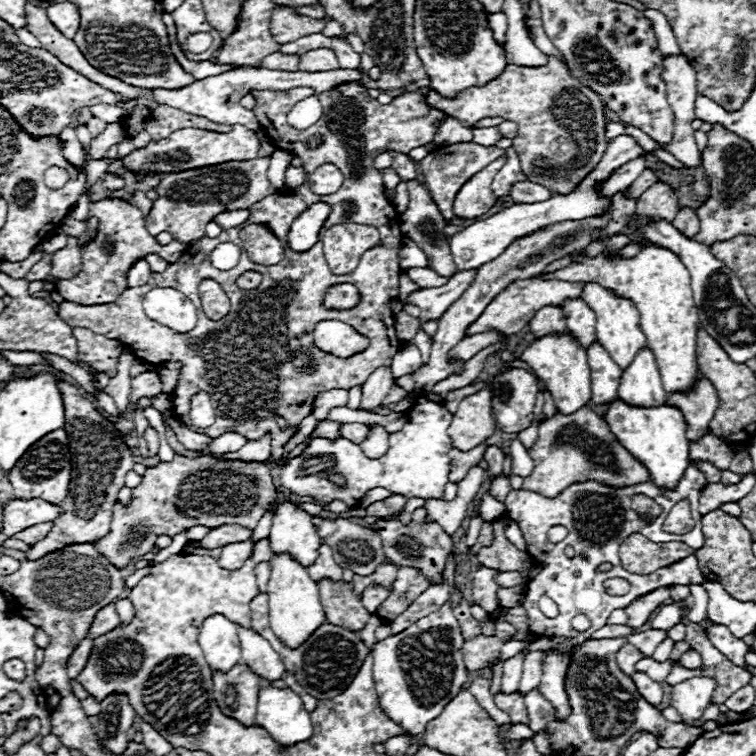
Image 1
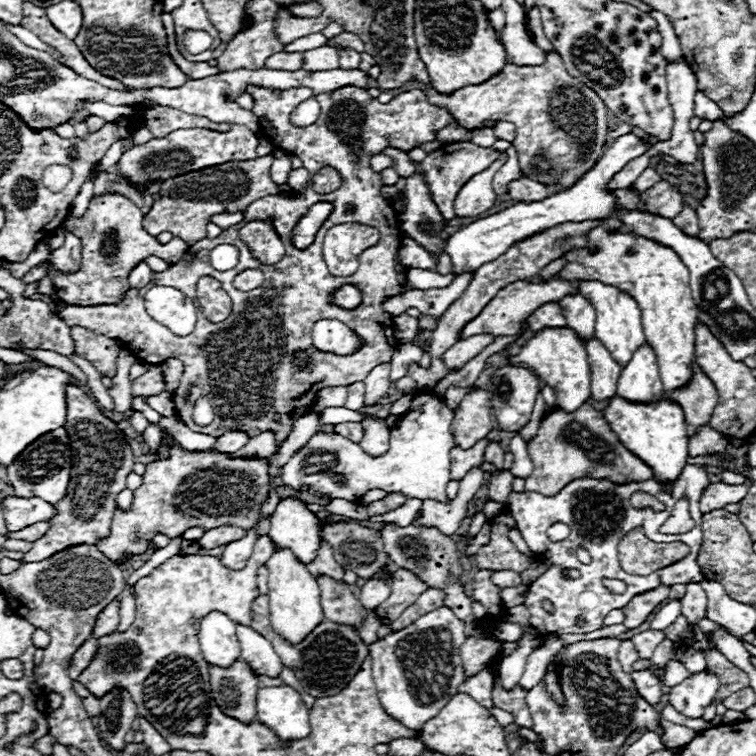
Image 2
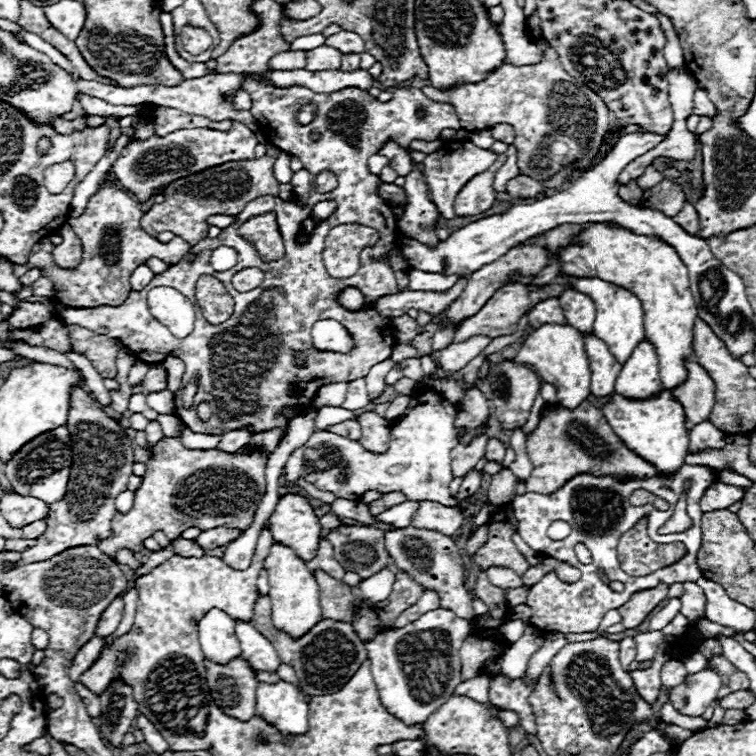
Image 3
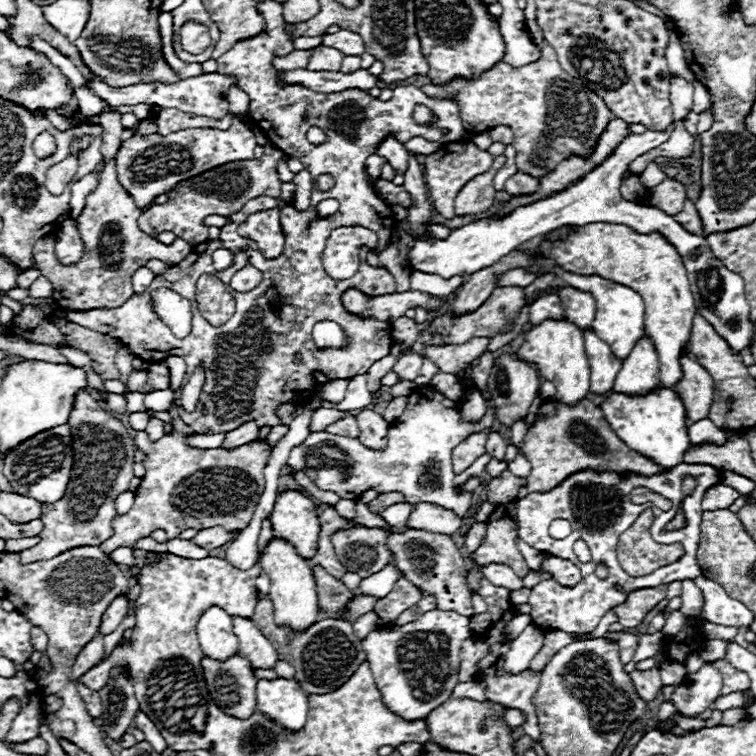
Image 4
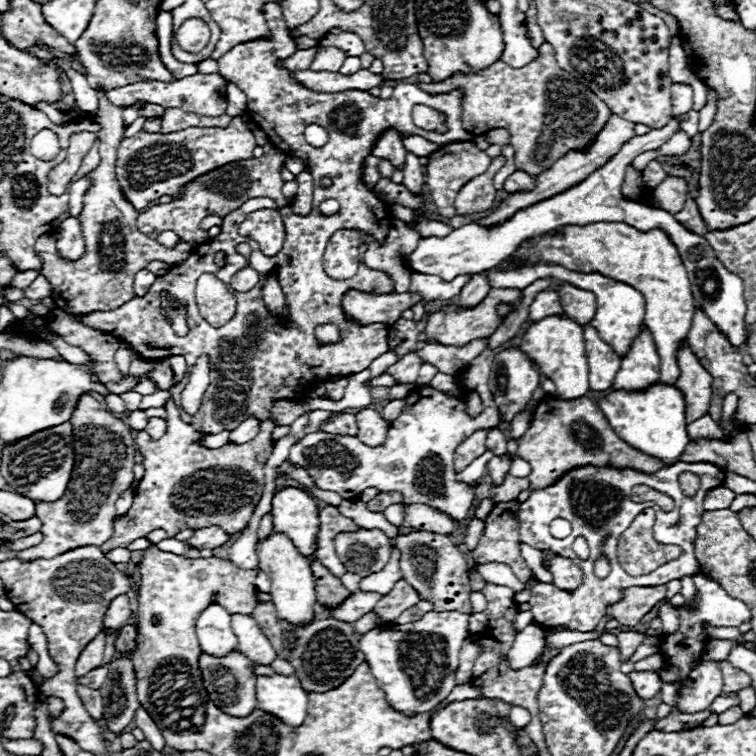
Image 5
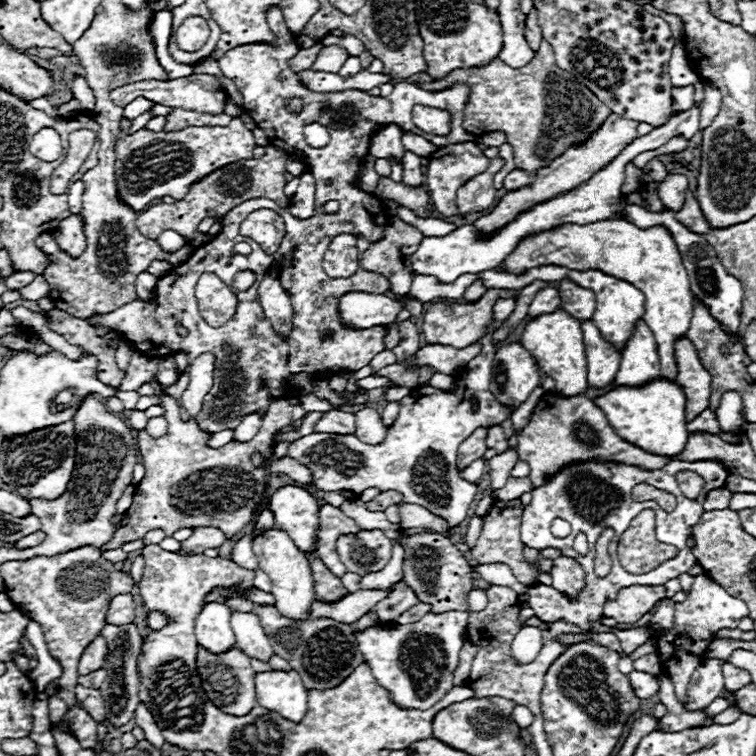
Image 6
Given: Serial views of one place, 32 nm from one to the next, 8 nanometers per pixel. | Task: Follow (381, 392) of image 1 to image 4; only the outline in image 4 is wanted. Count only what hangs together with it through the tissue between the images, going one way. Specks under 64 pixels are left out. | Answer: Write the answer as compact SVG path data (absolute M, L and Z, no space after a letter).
M386 356L386 358L382 358L382 360L378 360L378 362L374 362L370 366L370 370L368 370L368 390L370 390L370 394L374 394L374 392L378 392L382 388L380 380L392 370L394 364L396 364L396 358Z

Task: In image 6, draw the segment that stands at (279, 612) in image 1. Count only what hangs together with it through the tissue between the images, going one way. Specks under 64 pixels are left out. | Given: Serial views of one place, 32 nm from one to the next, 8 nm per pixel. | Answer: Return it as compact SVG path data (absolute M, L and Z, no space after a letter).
M270 530L264 536L256 536L254 540L254 552L258 552L260 570L264 570L272 580L272 596L276 600L276 608L282 616L292 620L308 620L310 618L310 606L316 600L314 594L314 578L310 570L308 558L296 548L296 544L286 536L282 530Z

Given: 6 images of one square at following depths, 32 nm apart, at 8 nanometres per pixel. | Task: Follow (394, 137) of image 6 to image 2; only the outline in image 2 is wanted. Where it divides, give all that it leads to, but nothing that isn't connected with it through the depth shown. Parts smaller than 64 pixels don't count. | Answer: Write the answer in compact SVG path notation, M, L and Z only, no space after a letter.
M386 148L386 152L390 158L392 158L392 168L398 172L398 176L402 178L410 178L414 172L416 172L416 166L414 162L408 158L406 152L398 152L396 148Z

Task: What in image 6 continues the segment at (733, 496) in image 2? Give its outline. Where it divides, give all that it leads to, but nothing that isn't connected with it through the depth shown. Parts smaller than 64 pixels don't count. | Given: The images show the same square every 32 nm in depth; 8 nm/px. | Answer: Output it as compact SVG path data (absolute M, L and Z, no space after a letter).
M726 488L710 490L704 500L704 510L722 510L730 504L730 498L732 498L732 492Z

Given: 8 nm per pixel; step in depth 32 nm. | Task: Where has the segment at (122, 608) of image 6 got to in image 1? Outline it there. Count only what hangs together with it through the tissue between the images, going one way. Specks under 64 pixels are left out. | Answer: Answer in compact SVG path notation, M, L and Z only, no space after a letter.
M108 604L106 608L102 608L94 616L94 622L90 626L88 636L90 638L98 638L98 636L102 636L102 632L110 632L110 628L116 628L118 624L120 624L120 618L116 614L116 608L114 608L114 604Z

